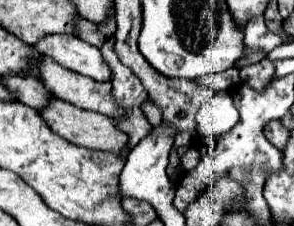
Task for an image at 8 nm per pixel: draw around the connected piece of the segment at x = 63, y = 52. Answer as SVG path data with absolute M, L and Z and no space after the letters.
M52 33L40 37L34 47L70 71L82 73L96 81L110 81L110 71L100 55L100 49L80 41L78 37Z

